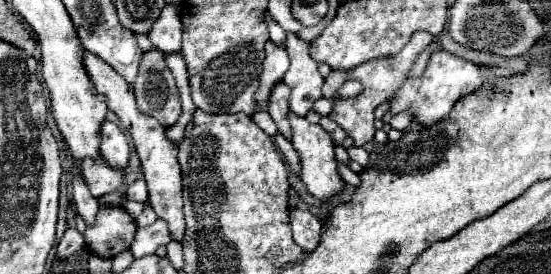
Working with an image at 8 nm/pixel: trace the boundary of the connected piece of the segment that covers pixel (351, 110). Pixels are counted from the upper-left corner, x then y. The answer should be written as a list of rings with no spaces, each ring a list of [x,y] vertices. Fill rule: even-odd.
[[[414,33],[412,39],[406,43],[406,47],[404,47],[398,55],[394,55],[394,57],[374,59],[374,61],[368,61],[368,63],[364,63],[364,65],[358,65],[358,69],[352,69],[352,71],[332,71],[332,73],[326,77],[324,87],[322,87],[322,97],[332,95],[332,103],[334,103],[334,107],[332,107],[332,111],[330,111],[328,117],[330,117],[332,121],[336,121],[342,129],[346,129],[346,133],[354,139],[354,145],[356,145],[356,147],[368,143],[368,141],[374,137],[374,131],[376,131],[376,129],[374,129],[374,117],[372,117],[374,109],[376,109],[380,103],[384,103],[386,99],[390,99],[390,97],[400,89],[400,85],[408,79],[408,73],[410,73],[414,61],[416,61],[418,55],[430,45],[430,41],[432,41],[432,35],[430,35],[430,33]],[[348,75],[350,75],[352,79],[360,81],[362,87],[364,87],[364,91],[362,91],[360,95],[356,95],[356,97],[342,99],[342,97],[338,97],[336,93],[338,93],[338,89],[344,85],[344,81],[348,81]]]

